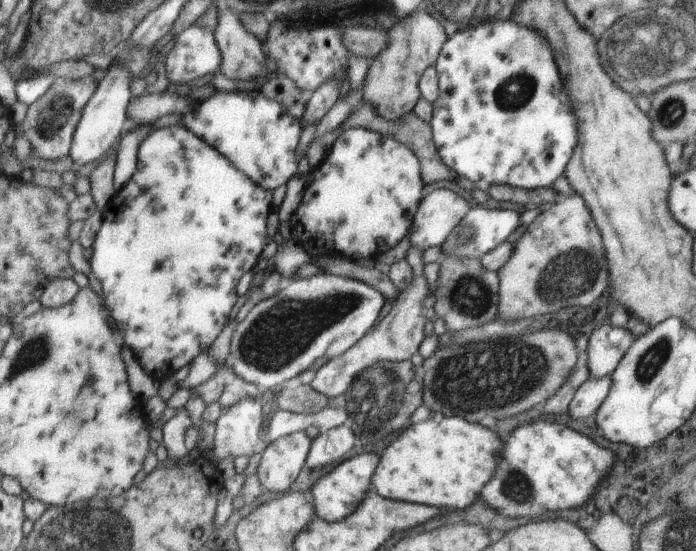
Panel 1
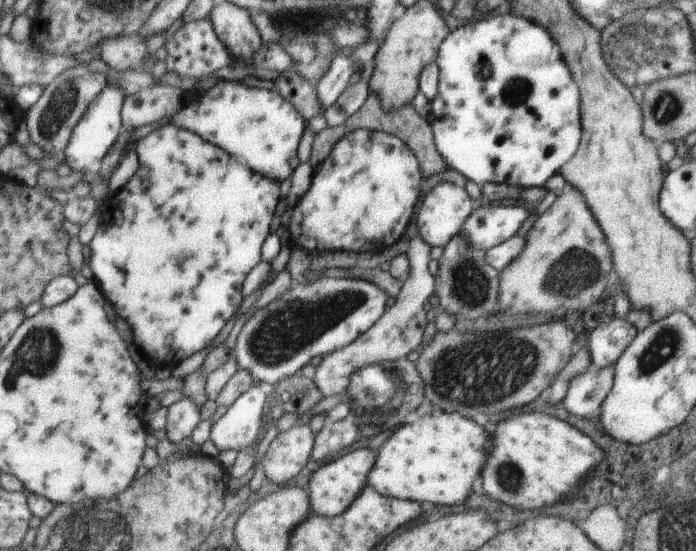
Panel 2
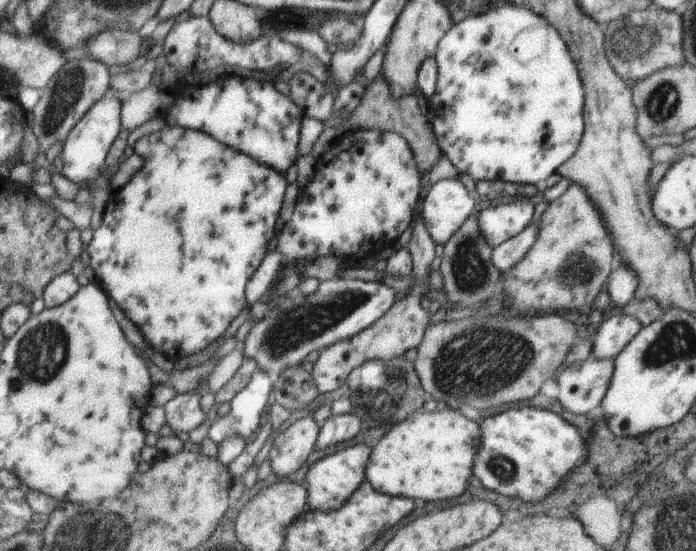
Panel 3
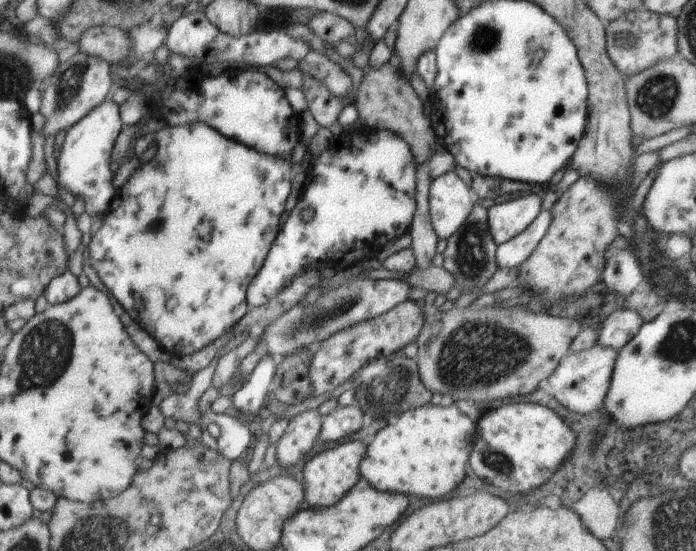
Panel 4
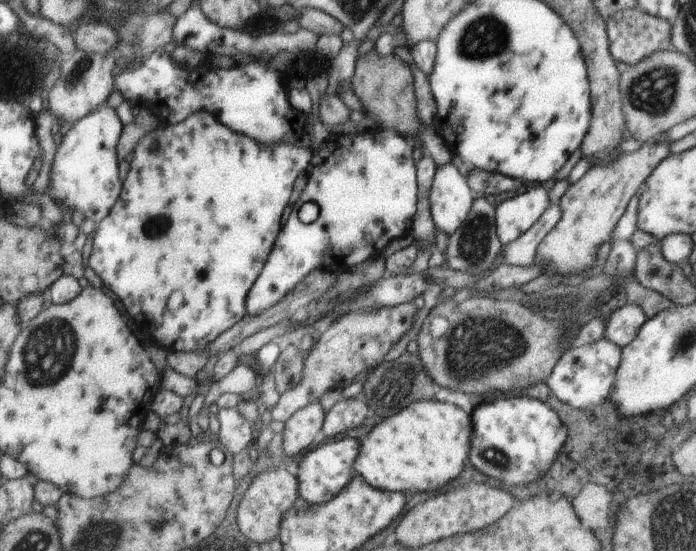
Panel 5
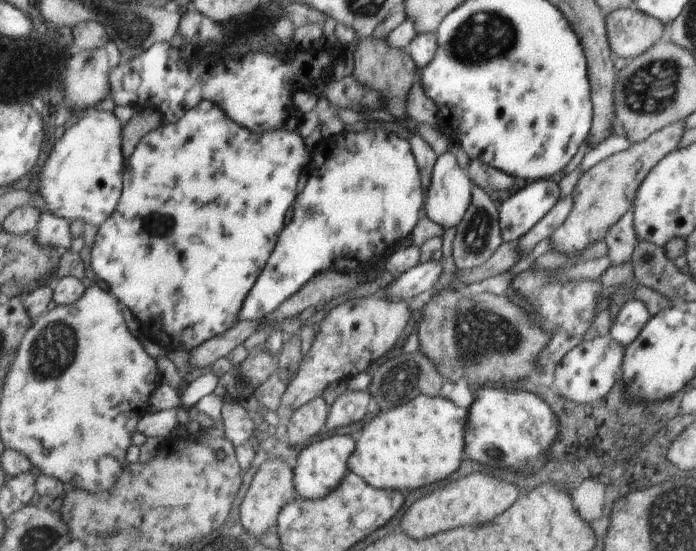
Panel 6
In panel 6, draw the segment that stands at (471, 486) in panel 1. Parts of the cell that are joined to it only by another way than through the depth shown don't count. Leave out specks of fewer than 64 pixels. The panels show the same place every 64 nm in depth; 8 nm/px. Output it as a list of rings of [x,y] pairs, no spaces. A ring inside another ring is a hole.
[[[415,396],[407,406],[379,412],[355,436],[355,452],[349,458],[349,472],[361,476],[367,484],[389,490],[413,490],[453,474],[463,454],[465,410],[445,398]]]

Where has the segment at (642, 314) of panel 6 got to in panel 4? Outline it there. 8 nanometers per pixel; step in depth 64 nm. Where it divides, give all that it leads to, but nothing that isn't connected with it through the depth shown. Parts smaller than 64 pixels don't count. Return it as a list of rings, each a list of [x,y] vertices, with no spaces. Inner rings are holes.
[[[617,310],[611,316],[603,320],[603,324],[597,326],[597,346],[605,350],[619,352],[625,348],[627,342],[637,334],[637,330],[643,326],[643,320],[633,310]]]

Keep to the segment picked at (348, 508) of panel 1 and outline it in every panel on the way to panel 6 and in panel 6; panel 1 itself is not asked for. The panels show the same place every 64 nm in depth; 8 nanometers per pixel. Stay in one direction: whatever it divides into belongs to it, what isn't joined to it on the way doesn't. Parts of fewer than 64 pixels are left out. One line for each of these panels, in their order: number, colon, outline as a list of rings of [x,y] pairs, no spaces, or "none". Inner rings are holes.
2: [[[355,450],[355,452],[349,452],[329,464],[321,466],[317,472],[313,472],[307,488],[311,492],[311,504],[313,504],[315,514],[323,516],[323,518],[335,518],[335,516],[341,516],[343,512],[347,512],[347,508],[357,500],[357,496],[367,486],[367,476],[373,470],[375,462],[377,462],[375,452]]]
3: [[[357,444],[357,446],[349,446],[345,450],[339,450],[319,462],[315,462],[307,474],[305,474],[305,484],[307,484],[307,500],[309,506],[313,508],[313,512],[337,512],[339,508],[343,508],[343,504],[351,498],[351,494],[363,484],[365,480],[365,472],[367,472],[367,462],[371,458],[371,448]]]
4: [[[343,442],[331,450],[325,450],[313,456],[303,468],[303,484],[305,484],[305,498],[309,508],[331,508],[343,500],[343,496],[357,486],[361,472],[361,460],[367,454],[367,444],[363,442]]]
5: [[[341,438],[341,440],[331,440],[327,444],[321,444],[321,442],[317,442],[317,444],[319,444],[319,448],[307,450],[299,464],[301,496],[303,496],[305,504],[327,504],[339,492],[343,492],[355,476],[353,466],[361,452],[361,442],[353,440],[353,438]]]
6: [[[319,436],[315,438],[311,444],[307,444],[305,448],[301,448],[301,452],[297,454],[297,466],[295,466],[295,484],[299,490],[299,496],[305,500],[323,500],[325,496],[329,496],[339,484],[341,480],[347,476],[349,472],[349,458],[355,452],[357,444],[355,438],[351,436]]]

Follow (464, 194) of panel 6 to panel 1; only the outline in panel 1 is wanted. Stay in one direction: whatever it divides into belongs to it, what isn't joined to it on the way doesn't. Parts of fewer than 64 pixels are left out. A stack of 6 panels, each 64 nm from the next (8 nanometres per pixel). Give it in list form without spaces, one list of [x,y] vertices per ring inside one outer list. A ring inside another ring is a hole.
[[[431,190],[427,196],[423,196],[415,224],[409,232],[411,248],[425,252],[429,246],[441,246],[467,216],[467,210],[469,202],[465,202],[465,198],[457,196],[453,190]]]

